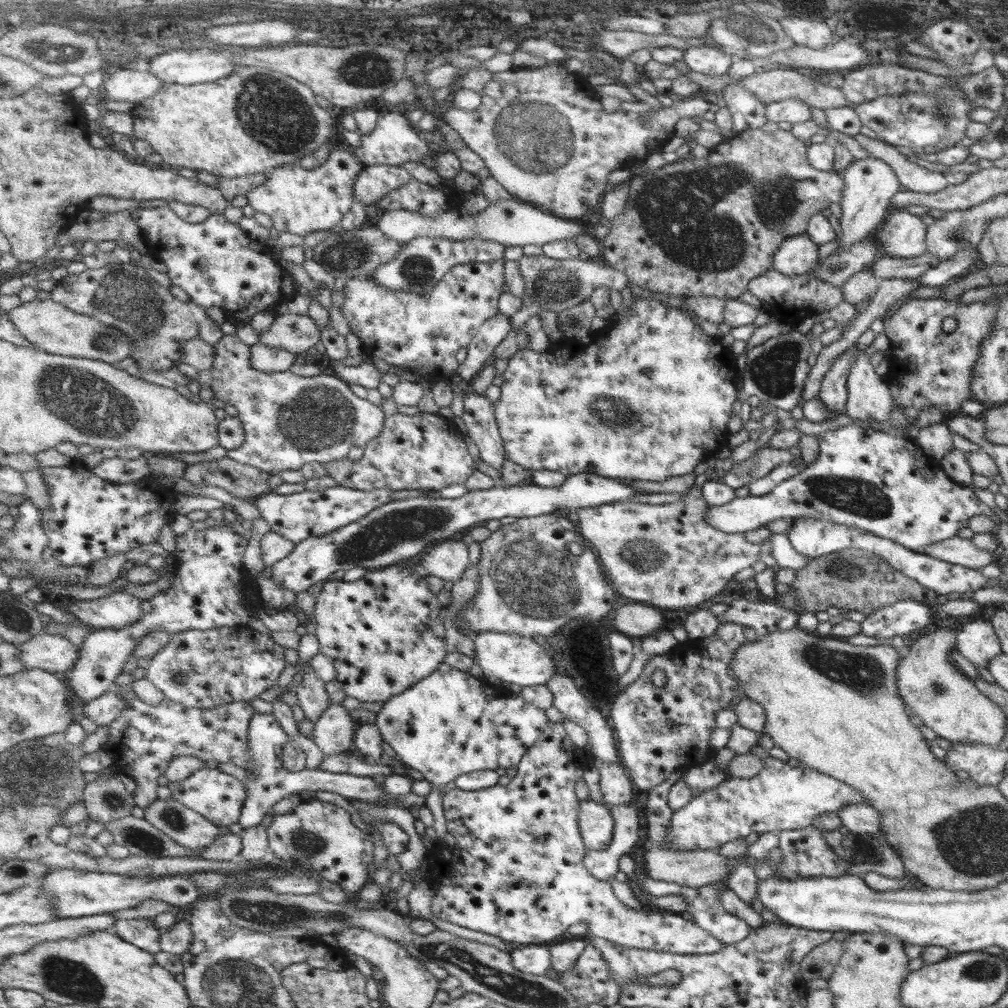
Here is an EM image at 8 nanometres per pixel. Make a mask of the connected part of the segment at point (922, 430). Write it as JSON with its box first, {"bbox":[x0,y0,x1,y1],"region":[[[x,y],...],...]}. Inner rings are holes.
{"bbox":[913,421,954,462],"region":[[[944,421],[917,428],[913,439],[935,462],[942,460],[950,450],[954,449],[952,432],[945,425]]]}

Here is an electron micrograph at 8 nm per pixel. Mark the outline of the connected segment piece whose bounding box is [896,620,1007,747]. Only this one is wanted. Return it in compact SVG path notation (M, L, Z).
M948 620L943 624L931 626L922 631L917 640L905 649L905 655L898 661L896 669L896 684L900 701L908 713L912 712L918 717L925 727L930 728L938 737L956 744L976 743L988 746L997 746L1006 733L1006 716L993 704L987 696L984 696L972 682L972 678L966 676L963 671L948 660L948 653L956 646L956 630L959 630L962 620Z

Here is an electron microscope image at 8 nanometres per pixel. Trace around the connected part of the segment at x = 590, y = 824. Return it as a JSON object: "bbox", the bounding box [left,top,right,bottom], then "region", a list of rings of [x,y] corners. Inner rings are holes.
{"bbox":[580,798,615,850],"region":[[[592,798],[582,802],[580,824],[588,849],[607,850],[615,838],[615,818],[610,806],[604,806]]]}

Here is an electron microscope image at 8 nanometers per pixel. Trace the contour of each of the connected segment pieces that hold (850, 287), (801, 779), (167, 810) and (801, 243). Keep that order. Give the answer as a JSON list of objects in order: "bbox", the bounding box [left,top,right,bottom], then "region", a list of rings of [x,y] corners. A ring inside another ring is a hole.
[{"bbox":[840,268,881,306],"region":[[[867,268],[852,274],[840,287],[843,301],[854,306],[860,306],[861,303],[876,295],[880,282],[881,279],[869,272]]]},{"bbox":[671,757,866,851],"region":[[[774,757],[763,760],[757,776],[728,778],[718,787],[702,791],[692,802],[675,813],[671,840],[678,851],[718,850],[720,846],[756,833],[800,830],[812,825],[817,816],[837,813],[850,804],[866,804],[864,793],[812,768],[792,768]]]},{"bbox":[145,796,222,850],"region":[[[174,796],[158,799],[151,804],[145,809],[145,818],[179,844],[196,850],[215,844],[222,832],[220,825],[214,824],[207,816],[192,810]]]},{"bbox":[773,233,819,276],"region":[[[806,233],[789,237],[773,257],[773,270],[786,276],[809,273],[819,262],[818,248]]]}]

